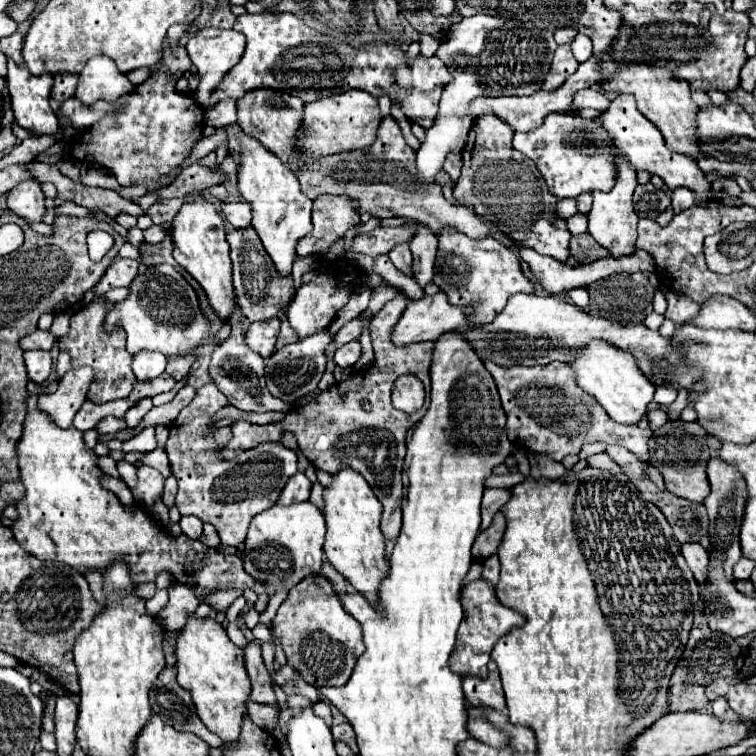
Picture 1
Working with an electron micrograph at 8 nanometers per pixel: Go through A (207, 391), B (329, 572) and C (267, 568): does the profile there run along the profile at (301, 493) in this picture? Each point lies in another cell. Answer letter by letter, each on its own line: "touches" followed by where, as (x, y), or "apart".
A: touches (284, 486)
B: apart
C: touches (293, 503)

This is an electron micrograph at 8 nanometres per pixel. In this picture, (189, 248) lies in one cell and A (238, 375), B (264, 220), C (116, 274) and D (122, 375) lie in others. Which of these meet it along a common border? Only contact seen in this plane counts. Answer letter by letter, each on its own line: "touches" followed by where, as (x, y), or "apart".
A: touches (232, 314)
B: apart
C: apart
D: apart

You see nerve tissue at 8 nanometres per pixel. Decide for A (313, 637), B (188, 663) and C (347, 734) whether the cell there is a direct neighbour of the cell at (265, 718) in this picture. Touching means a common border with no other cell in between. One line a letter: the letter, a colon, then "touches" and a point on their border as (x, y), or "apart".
A: apart
B: touches (246, 707)
C: apart

